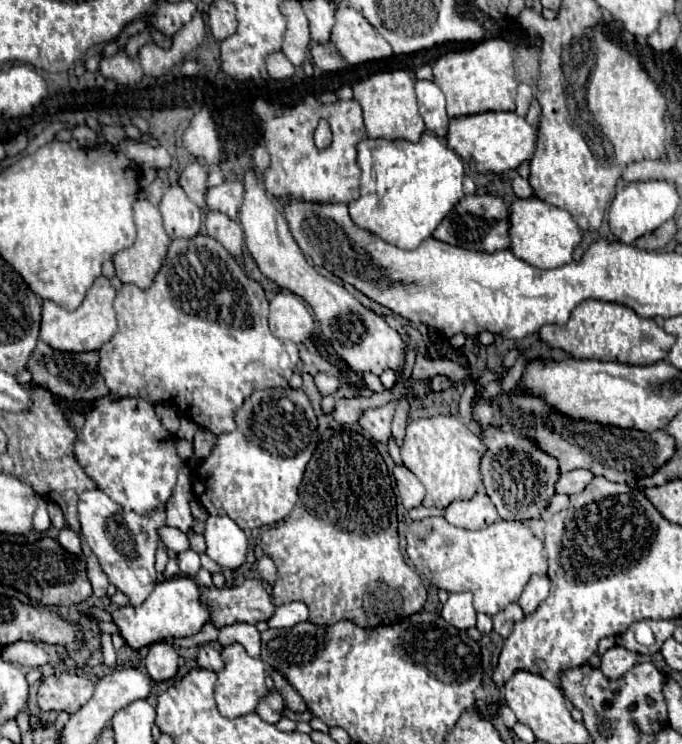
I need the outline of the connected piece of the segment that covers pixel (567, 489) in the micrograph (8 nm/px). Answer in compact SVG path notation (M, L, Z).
M571 470L563 472L559 480L555 482L555 492L557 494L577 494L581 492L589 482L593 480L593 474L589 470Z

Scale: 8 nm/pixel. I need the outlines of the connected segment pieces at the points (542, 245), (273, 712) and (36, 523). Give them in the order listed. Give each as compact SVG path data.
M539 198L529 200L515 200L511 204L511 252L525 260L527 264L549 270L565 266L573 260L573 250L583 242L583 230L571 218L569 212L551 206Z
M273 688L273 690L267 692L265 698L259 700L259 704L255 708L255 714L261 716L261 720L265 720L269 724L277 724L283 718L285 708L287 708L287 704L283 700L283 694L277 688Z
M41 502L41 508L37 508L37 512L35 512L35 516L33 516L33 528L35 528L35 532L39 532L39 534L45 534L45 532L51 528L45 502Z

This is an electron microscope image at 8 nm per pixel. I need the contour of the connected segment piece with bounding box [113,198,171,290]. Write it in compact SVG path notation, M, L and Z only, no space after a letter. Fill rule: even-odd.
M137 200L135 206L133 206L133 212L135 212L135 224L137 224L137 240L133 244L133 248L127 248L125 252L119 252L115 258L113 258L113 264L115 264L115 272L117 272L117 278L123 282L123 284L135 284L139 286L141 290L147 290L165 256L167 256L167 248L171 244L171 238L167 236L165 228L163 228L163 220L161 220L161 212L157 206L153 206L149 200Z

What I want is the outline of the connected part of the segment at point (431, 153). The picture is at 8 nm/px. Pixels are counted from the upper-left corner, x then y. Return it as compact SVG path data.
M421 134L419 142L407 142L407 140L371 140L363 138L357 144L357 164L361 168L361 196L349 204L351 220L371 232L373 236L379 236L381 240L413 250L423 240L431 238L439 222L449 214L453 204L457 204L463 198L461 182L463 182L463 162L461 158L435 134Z

